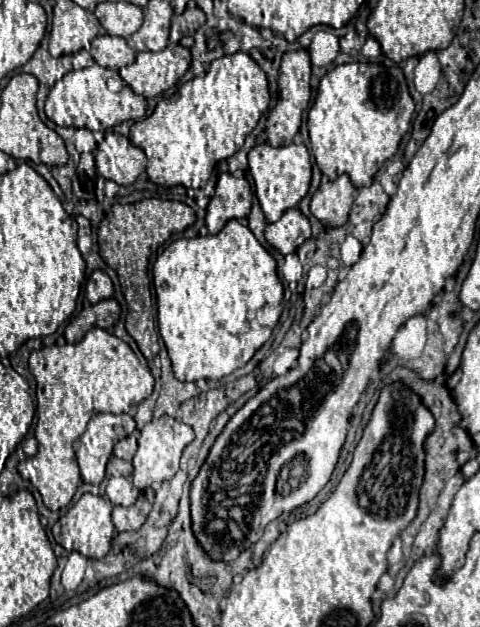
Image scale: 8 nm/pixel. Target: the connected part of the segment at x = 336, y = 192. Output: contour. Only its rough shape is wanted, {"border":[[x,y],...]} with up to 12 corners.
{"border":[[322,180],[310,212],[328,228],[348,222],[356,188]]}

